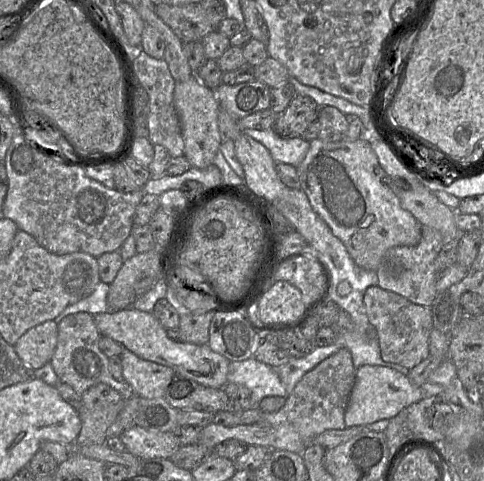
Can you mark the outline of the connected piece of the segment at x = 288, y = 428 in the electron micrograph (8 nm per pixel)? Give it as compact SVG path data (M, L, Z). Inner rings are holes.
M347 348L321 361L308 371L286 397L286 402L276 412L263 412L260 419L250 425L224 427L210 423L200 431L198 443L210 453L219 443L236 439L246 445L258 445L270 450L287 450L302 454L313 439L327 430L346 428L345 411L355 383L356 368Z

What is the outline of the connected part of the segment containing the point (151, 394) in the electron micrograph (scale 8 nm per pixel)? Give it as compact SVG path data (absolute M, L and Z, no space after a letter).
M123 347L120 355L123 379L128 383L134 396L140 398L164 398L174 371L152 361L139 358Z

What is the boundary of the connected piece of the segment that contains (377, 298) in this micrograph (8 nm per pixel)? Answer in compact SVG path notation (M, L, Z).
M379 286L366 289L363 303L369 322L375 330L384 361L399 364L410 370L430 355L429 336L433 329L431 307L415 304Z

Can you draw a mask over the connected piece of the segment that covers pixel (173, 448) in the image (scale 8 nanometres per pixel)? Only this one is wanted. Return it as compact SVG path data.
M138 425L125 430L120 439L126 451L139 459L170 459L181 446L172 432L147 429Z

